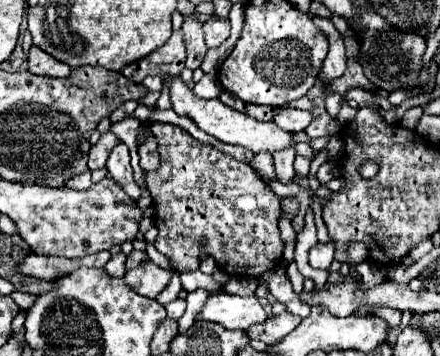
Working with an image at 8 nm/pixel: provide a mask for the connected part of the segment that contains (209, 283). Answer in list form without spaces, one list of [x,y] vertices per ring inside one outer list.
[[[202,271],[180,273],[180,281],[182,281],[182,289],[186,289],[186,291],[204,289],[204,291],[208,291],[212,295],[212,293],[218,293],[222,289],[222,285],[212,275],[206,275]]]

